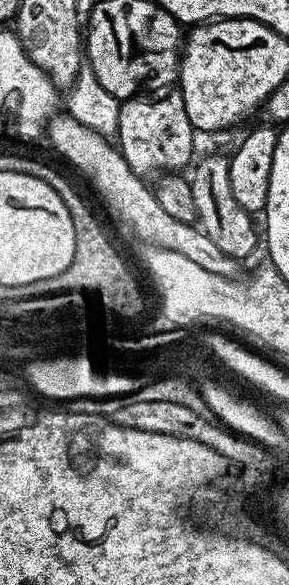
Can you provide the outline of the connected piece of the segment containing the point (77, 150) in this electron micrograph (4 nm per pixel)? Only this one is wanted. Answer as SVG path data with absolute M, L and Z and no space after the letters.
M68 115L53 117L47 126L48 137L50 143L53 144L54 151L62 153L75 168L82 169L93 180L94 187L105 196L106 203L133 228L133 233L139 240L146 241L146 246L175 251L179 255L184 255L187 259L191 259L191 263L196 263L199 267L203 267L203 271L211 271L211 275L223 275L224 277L234 279L242 276L242 262L238 258L219 251L217 244L196 224L179 223L179 219L171 219L171 215L167 215L167 211L163 211L163 207L159 207L159 199L156 192L150 186L148 189L145 186L148 184L142 178L136 177L131 171L131 167L127 167L120 148L110 138L102 137L96 129L89 129L83 123L76 121L74 117Z

